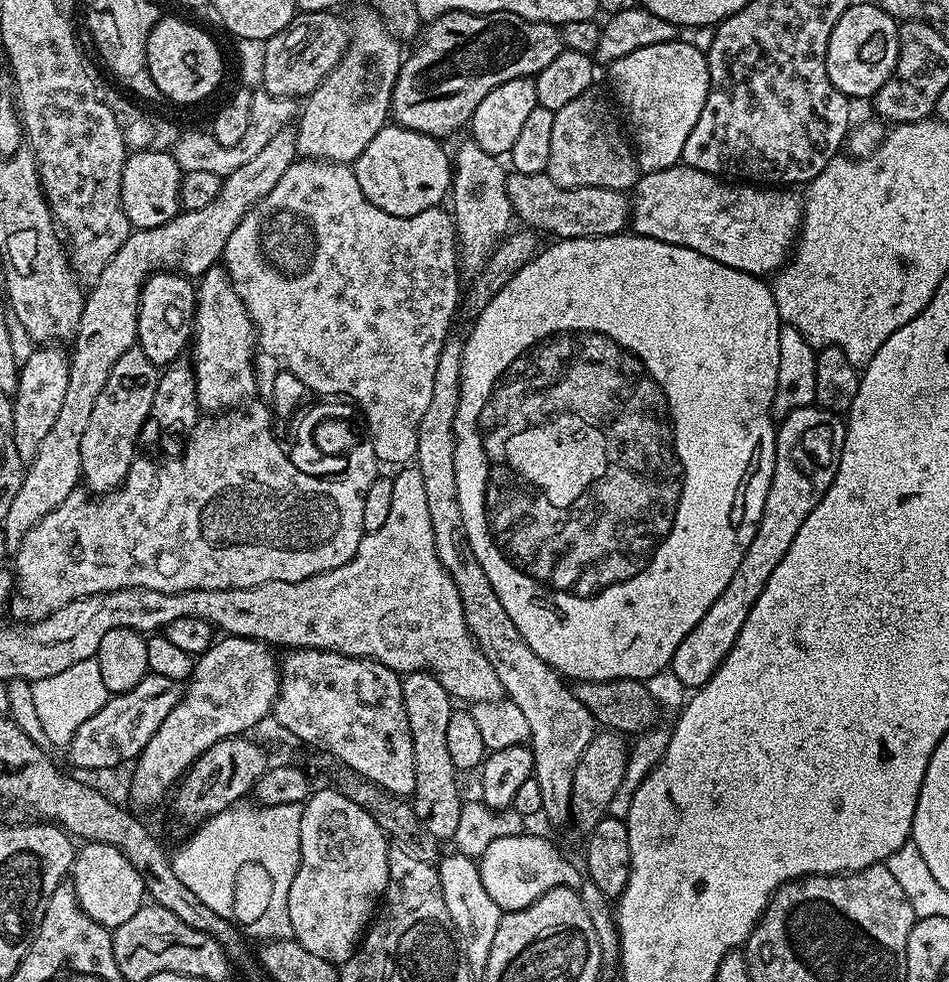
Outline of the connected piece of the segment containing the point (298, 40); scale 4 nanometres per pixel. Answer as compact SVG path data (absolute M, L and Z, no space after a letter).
M335 11L300 12L278 34L264 41L263 91L271 96L306 98L338 66L349 39L349 21Z

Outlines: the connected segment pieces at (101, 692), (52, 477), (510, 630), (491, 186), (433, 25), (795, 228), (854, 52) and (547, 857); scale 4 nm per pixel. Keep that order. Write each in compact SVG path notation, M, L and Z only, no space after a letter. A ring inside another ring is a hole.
M94 658L86 662L74 662L74 666L62 670L62 674L35 681L32 688L39 721L46 730L49 745L52 746L67 746L74 738L78 726L82 726L82 722L90 718L90 714L98 714L110 695L102 682L102 670L98 670L98 662Z
M285 130L274 134L266 146L262 146L262 154L255 158L250 158L246 166L238 166L229 176L223 177L218 192L218 198L210 202L210 206L202 206L202 210L181 210L176 217L162 226L153 228L141 228L133 231L122 242L122 250L110 258L106 265L106 270L98 274L98 278L91 285L90 291L84 297L84 309L80 325L76 331L74 339L70 344L70 382L66 382L66 394L62 401L62 407L58 410L58 419L54 421L54 426L46 434L46 439L42 446L38 446L38 454L26 465L24 470L24 481L18 490L14 502L10 502L10 510L2 517L2 526L6 530L6 542L9 549L19 548L24 535L34 527L50 510L54 510L70 493L77 491L82 477L80 467L82 466L82 434L86 434L86 426L90 426L90 414L94 410L94 402L98 399L98 394L102 394L102 386L106 386L106 378L110 378L110 370L114 370L114 362L126 354L136 344L136 327L138 326L138 306L140 305L140 291L142 286L148 281L153 272L179 272L189 278L199 278L206 270L217 267L221 263L224 255L224 247L234 234L234 226L242 222L242 218L249 212L255 204L261 203L278 186L278 178L290 170L290 166L298 159L296 151L296 133L292 130Z
M450 338L442 346L442 354L438 354L438 366L434 370L434 395L418 430L414 464L420 469L422 482L426 485L430 526L434 526L434 544L442 566L458 586L466 626L472 631L482 654L486 654L490 666L494 666L494 674L498 674L498 682L502 682L504 687L504 696L516 703L530 725L528 738L532 750L532 771L542 790L543 815L552 820L567 821L572 811L574 770L578 770L582 750L590 746L596 735L598 723L590 710L572 693L565 677L538 658L530 646L526 646L526 638L522 638L522 634L518 634L518 626L510 622L510 614L506 614L502 602L498 602L498 594L494 594L494 586L490 586L490 578L486 578L486 570L478 566L478 558L474 558L472 547L468 545L466 526L462 522L462 506L458 506L458 478L454 478L454 424L458 414L463 353L464 340Z
M475 142L467 143L454 152L450 211L456 222L458 264L465 273L471 274L488 261L497 244L504 239L510 228L508 223L513 223L514 213L506 194L506 168L504 172L501 161L486 154L482 146Z
M447 12L423 25L414 47L416 49L409 56L407 53L403 57L392 95L390 116L401 128L437 138L452 136L463 124L465 127L471 121L474 110L478 110L478 102L482 102L482 98L486 98L494 86L502 86L502 82L523 76L534 78L546 70L546 66L550 66L560 52L565 51L557 25L518 18L509 12Z
M681 162L666 170L645 172L637 180L630 192L630 228L637 236L698 250L722 266L768 278L784 267L800 235L804 205L792 192L780 186L728 183Z
M853 3L852 7L842 14L842 18L838 18L830 34L826 54L826 70L830 74L830 82L834 82L839 92L849 98L875 96L894 70L898 58L899 37L897 21L892 20L890 14L880 8L879 3Z
M531 832L497 837L478 858L478 863L482 886L502 912L525 909L550 889L576 888L582 882L581 871L579 874L577 868L548 839Z

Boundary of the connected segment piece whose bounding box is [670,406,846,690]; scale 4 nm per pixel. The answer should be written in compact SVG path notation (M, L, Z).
M819 406L795 408L779 421L776 430L776 457L774 458L774 474L766 494L764 513L758 522L758 530L754 534L754 542L750 542L750 550L742 554L742 566L734 570L734 578L730 578L730 586L722 590L722 594L706 610L702 622L678 642L678 650L674 650L674 658L670 670L682 682L685 689L701 688L710 677L717 672L738 634L742 630L742 622L746 622L750 610L754 610L754 602L758 602L758 594L766 590L766 582L770 582L770 574L774 574L774 566L786 558L786 550L790 550L790 542L794 542L802 522L810 518L810 510L818 506L822 494L830 490L830 482L834 482L834 474L838 474L838 462L842 458L844 445L845 421L837 413L827 412Z

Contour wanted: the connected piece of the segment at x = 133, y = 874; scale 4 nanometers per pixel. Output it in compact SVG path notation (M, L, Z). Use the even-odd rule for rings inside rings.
M88 842L83 847L81 852L79 849L75 853L72 861L70 883L75 887L82 910L86 910L86 914L90 914L90 918L94 918L94 922L98 922L104 928L114 930L118 926L122 926L122 922L128 921L133 914L138 914L138 910L145 905L146 893L142 874L134 868L130 858L126 858L126 854L122 854L122 850L118 850L112 844Z

